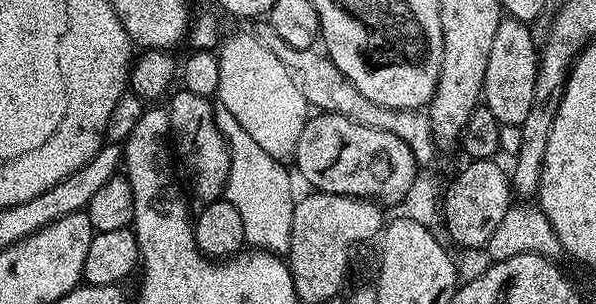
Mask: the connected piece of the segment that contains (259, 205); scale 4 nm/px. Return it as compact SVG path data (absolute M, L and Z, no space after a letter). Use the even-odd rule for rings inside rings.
M220 104L213 106L215 124L229 148L230 168L226 176L223 198L243 216L245 241L250 247L284 255L291 240L291 216L293 215L293 182L285 171L286 163L273 159L241 128L231 112Z

